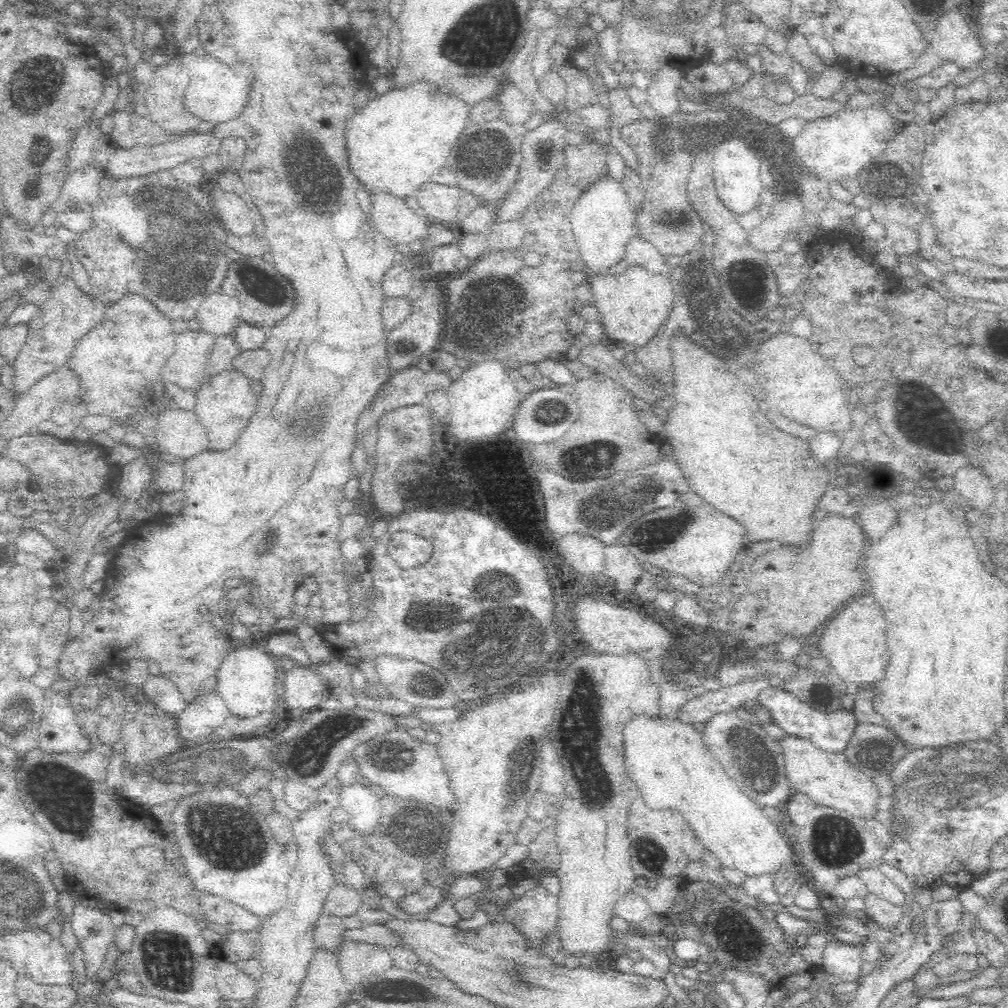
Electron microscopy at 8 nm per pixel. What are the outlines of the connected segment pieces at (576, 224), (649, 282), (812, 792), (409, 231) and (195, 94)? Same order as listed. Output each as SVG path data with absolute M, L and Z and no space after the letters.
M606 180L596 184L590 192L586 192L570 212L570 222L574 230L574 242L578 246L582 264L592 274L602 274L600 270L606 266L618 266L626 254L626 246L632 240L632 214L626 204L624 190Z
M630 268L624 278L608 276L602 280L594 280L592 292L605 342L610 345L615 343L622 345L624 342L628 346L640 348L648 344L656 336L660 326L670 318L674 304L674 292L668 286L668 282L664 282L664 278L660 276L652 276L642 268Z
M792 735L785 736L780 743L786 756L786 773L796 790L806 793L814 802L848 812L856 818L870 820L878 816L878 786L871 776L856 769L845 754L828 754L810 741Z
M388 192L370 194L370 218L376 230L394 244L406 244L422 236L426 222L398 196Z
M186 54L182 56L182 64L190 76L186 94L184 94L184 108L192 114L196 114L202 120L210 120L214 124L226 122L230 118L236 118L246 102L248 102L248 94L250 94L250 86L252 86L252 74L246 68L246 64L232 64L226 66L222 62L218 62L212 56L196 56L196 54Z

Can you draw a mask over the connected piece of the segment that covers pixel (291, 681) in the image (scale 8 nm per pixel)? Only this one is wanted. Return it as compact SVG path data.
M304 665L286 672L284 686L286 686L286 702L290 708L314 710L320 708L320 704L324 702L322 696L324 684L320 676L305 668Z

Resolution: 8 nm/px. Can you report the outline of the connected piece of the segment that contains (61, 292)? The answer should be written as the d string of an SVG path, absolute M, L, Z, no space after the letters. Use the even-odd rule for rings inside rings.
M60 274L52 284L38 282L26 288L22 296L38 306L38 314L36 318L29 319L25 323L26 340L12 363L16 374L13 378L14 395L24 392L26 388L44 378L46 374L59 371L60 366L67 366L66 360L72 358L74 349L82 336L86 336L94 326L98 326L104 320L106 306L108 306L104 300L82 292L70 274L68 276Z

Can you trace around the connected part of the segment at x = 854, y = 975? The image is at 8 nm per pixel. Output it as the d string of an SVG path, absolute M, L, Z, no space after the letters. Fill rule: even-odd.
M832 935L828 937L823 960L818 966L844 984L860 984L864 976L861 949L857 945L841 943Z

